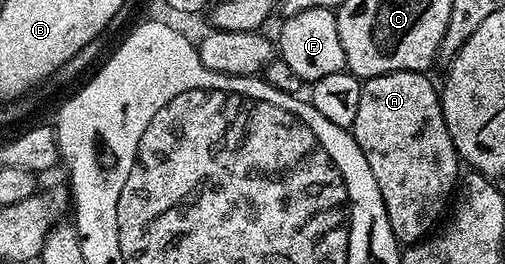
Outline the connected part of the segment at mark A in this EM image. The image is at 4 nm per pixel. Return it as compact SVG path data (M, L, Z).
M391 72L371 76L363 81L360 85L362 98L358 101L358 114L350 129L362 154L366 154L366 162L370 162L374 182L378 182L382 202L390 218L390 230L394 230L397 241L404 246L425 239L437 227L441 219L440 211L443 210L444 203L445 208L449 203L462 172L462 161L456 155L450 130L446 130L446 118L442 114L437 85L432 85L428 78L423 72Z

